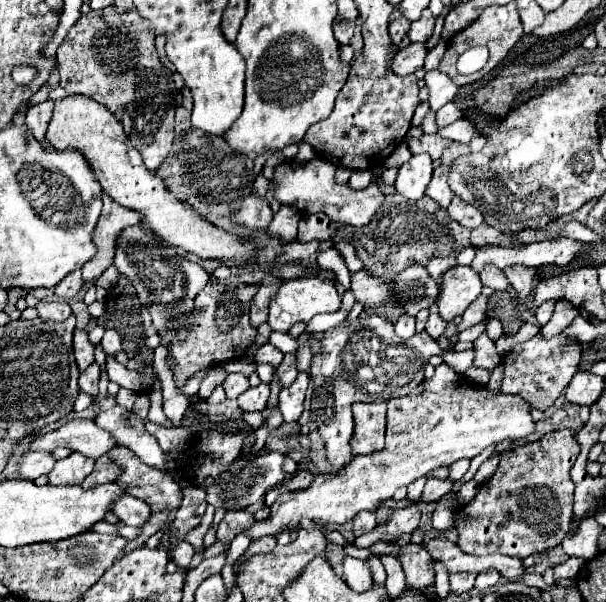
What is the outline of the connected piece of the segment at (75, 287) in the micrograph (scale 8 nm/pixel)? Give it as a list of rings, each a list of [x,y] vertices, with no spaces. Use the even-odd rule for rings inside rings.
[[[73,271],[55,287],[55,295],[57,297],[75,297],[81,291],[81,287],[83,287],[81,271]]]

